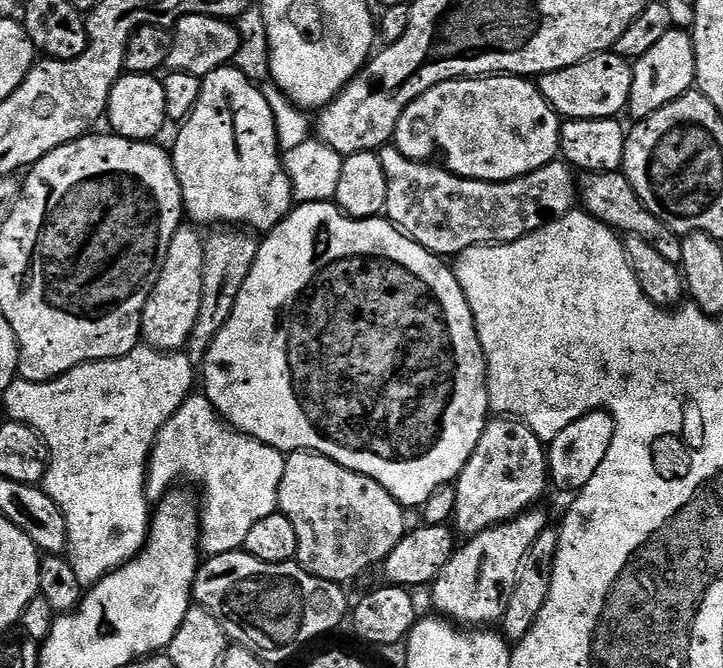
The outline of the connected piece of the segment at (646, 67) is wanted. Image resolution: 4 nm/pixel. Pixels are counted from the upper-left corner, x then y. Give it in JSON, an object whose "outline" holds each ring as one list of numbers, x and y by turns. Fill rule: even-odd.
{"outline":[[672,27,647,54,642,54,642,58,638,58,632,64,632,85,630,86,630,98,626,109,627,115,632,115,631,119,636,122,645,120,650,114,662,110,662,106,682,98,682,94,693,91,695,82,696,55,694,54,692,33,683,28]]}

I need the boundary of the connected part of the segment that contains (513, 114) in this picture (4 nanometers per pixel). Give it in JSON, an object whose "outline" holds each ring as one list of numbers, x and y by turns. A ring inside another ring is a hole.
{"outline":[[503,74,461,78,426,90,406,106,398,118,394,146,411,160,432,162,439,158,455,176,502,182,557,159,561,123,562,117,542,98,531,79]]}

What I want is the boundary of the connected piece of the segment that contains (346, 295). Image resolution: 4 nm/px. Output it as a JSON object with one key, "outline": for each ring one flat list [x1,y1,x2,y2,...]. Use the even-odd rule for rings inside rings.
{"outline":[[332,202,301,204,293,207,288,217,260,240,260,249,254,258,254,266,250,270,250,278,246,278,242,290,238,293,238,302,234,302,234,314,230,314,230,322,226,322,226,326,222,326,222,330,216,335,214,342,208,348,207,354,204,355,202,384,204,380,205,389,203,388,203,391,206,393,208,401,214,405,216,411,237,432,243,432,246,436,253,436,255,440,261,440,264,444,270,445,271,448,279,448,285,454,290,452,317,452,323,456,329,456,334,462,338,462,342,466,346,466,350,470,354,470,358,474,368,476,374,482,378,482,405,509,419,509,426,502,426,498,430,498,430,494,434,494,434,490,438,490,438,486,451,484,460,475,460,471,466,466,470,454,474,454,474,446,478,446,478,438,482,438,484,427,488,425,490,419,488,363,484,360,484,351,476,333,476,323,472,317,472,311,466,302,466,294,462,290,462,286,458,286,455,271,449,265,447,268,444,264,447,263,441,257,434,255,432,252,427,252,422,245,404,235,387,218,356,220,353,216,346,215,341,208,337,208,335,203]]}

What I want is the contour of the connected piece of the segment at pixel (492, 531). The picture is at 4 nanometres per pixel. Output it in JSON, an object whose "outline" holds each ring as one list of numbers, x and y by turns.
{"outline":[[533,506,518,514,513,520,490,526,478,535,461,543,456,552,442,566,442,574,430,586,432,604,441,617,460,626,492,626,503,621,506,606,510,606,510,594,514,594,514,582,518,569,524,565,530,546,534,546,538,534,550,526,543,507]]}

